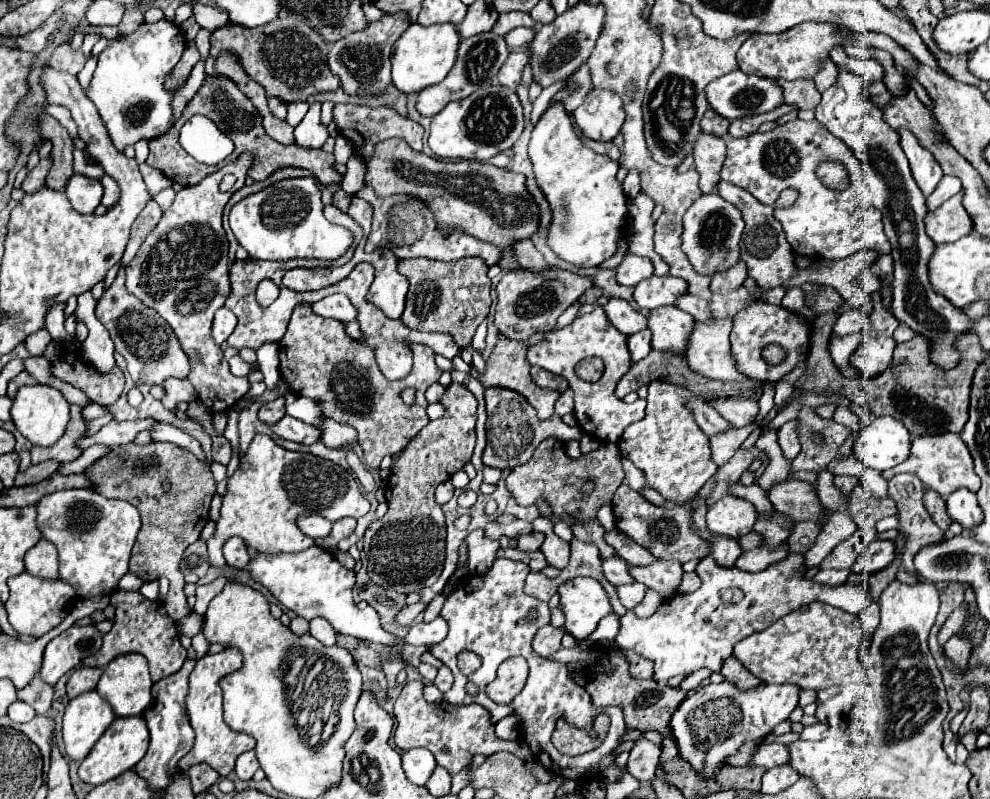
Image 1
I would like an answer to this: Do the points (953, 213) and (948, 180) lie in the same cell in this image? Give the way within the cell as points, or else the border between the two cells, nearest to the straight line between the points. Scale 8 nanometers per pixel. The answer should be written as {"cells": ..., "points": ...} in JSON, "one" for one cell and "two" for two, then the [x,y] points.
{"cells":"two","points":[[929,210],[937,209],[950,197],[963,192]]}

